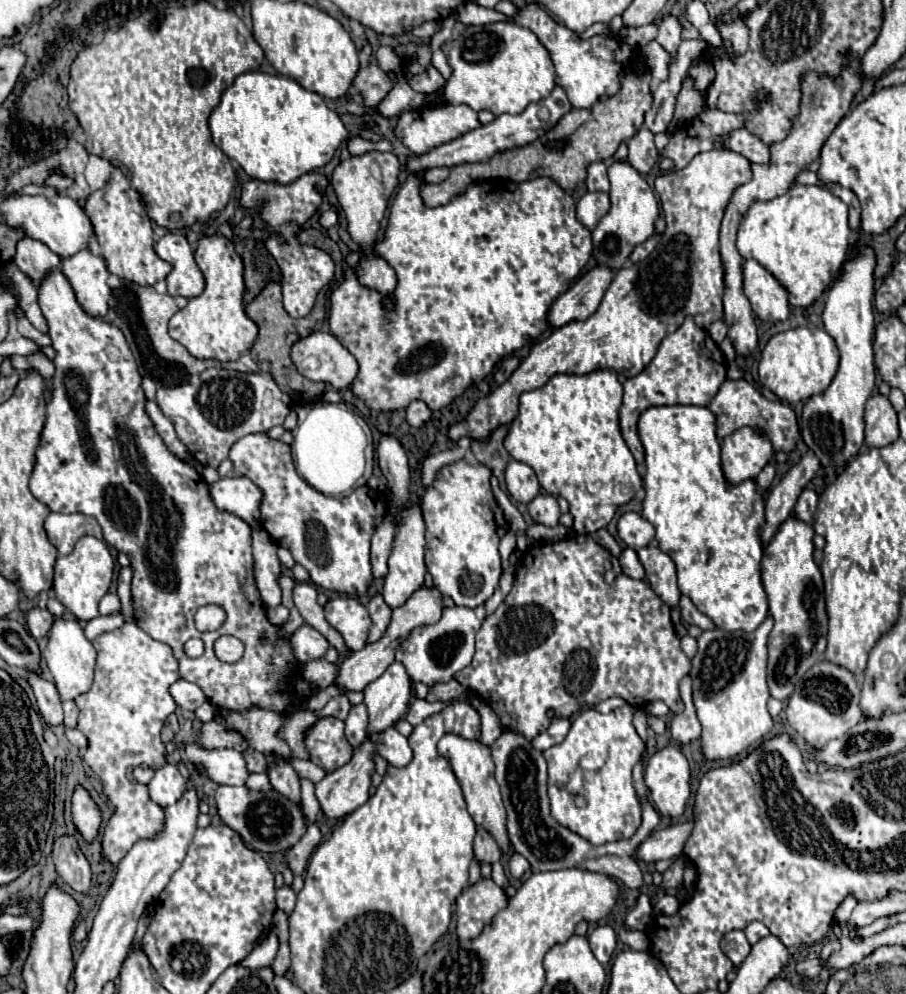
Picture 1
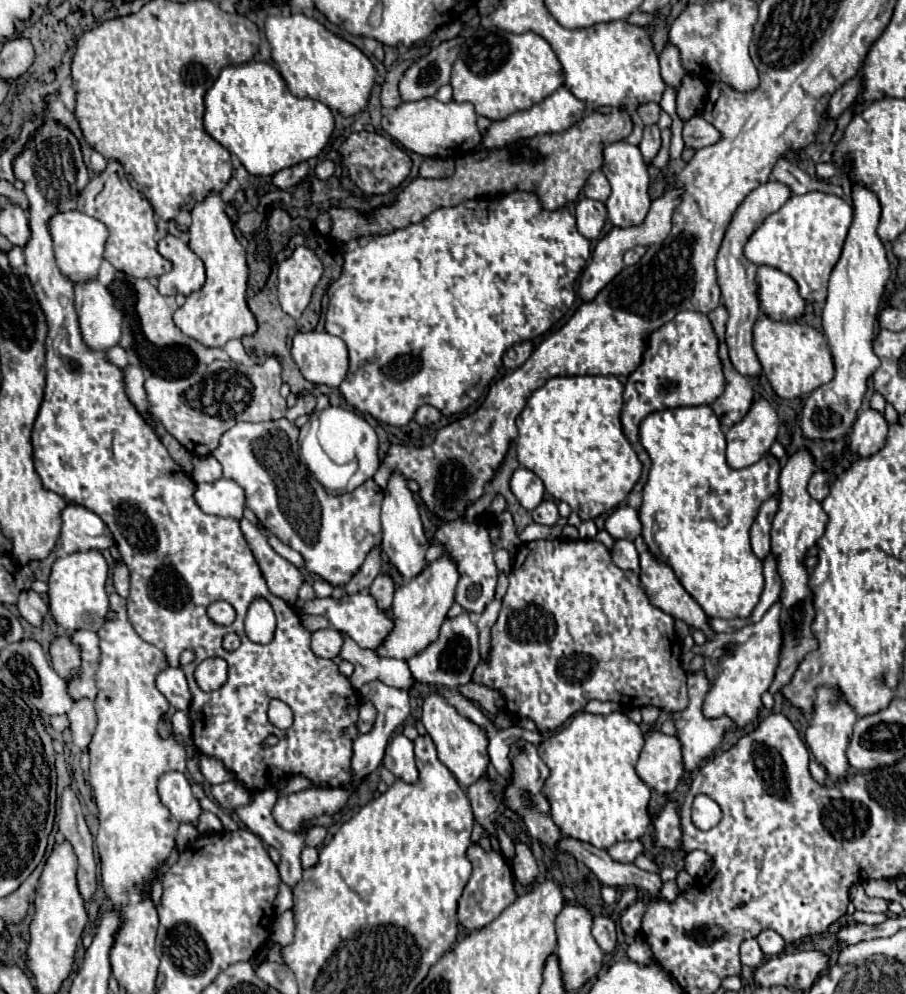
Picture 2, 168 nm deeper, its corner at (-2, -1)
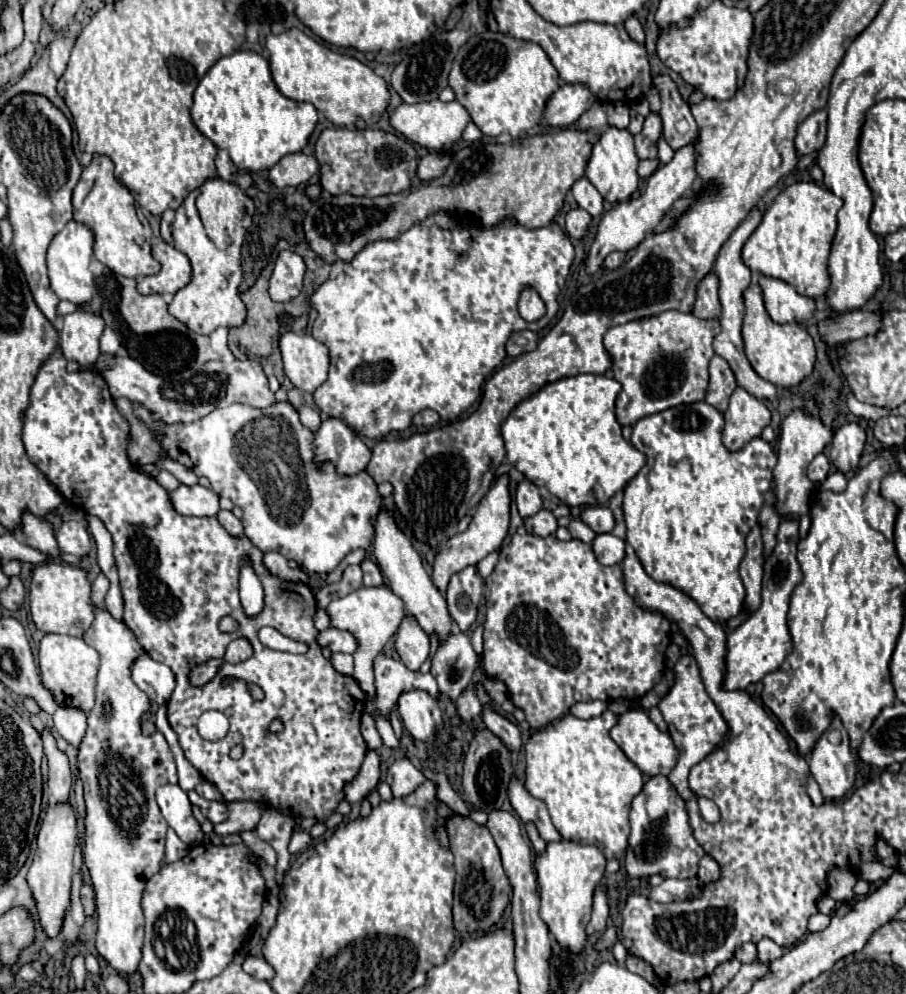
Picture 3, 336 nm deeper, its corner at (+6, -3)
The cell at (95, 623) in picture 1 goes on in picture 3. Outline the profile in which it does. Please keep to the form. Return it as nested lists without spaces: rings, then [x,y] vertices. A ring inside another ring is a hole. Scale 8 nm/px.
[[[46,634],[40,640],[40,676],[42,684],[52,692],[54,700],[60,706],[72,706],[82,712],[90,712],[94,706],[94,686],[98,672],[98,652],[90,648],[82,638],[62,636],[62,634]]]

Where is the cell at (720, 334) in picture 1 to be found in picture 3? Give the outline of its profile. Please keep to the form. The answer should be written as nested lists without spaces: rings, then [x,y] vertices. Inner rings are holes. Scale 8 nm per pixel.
[[[712,270],[710,274],[706,274],[706,278],[702,278],[702,282],[698,282],[698,290],[696,290],[696,302],[694,302],[694,310],[692,314],[698,318],[718,318],[722,312],[720,300],[718,300],[718,276]]]

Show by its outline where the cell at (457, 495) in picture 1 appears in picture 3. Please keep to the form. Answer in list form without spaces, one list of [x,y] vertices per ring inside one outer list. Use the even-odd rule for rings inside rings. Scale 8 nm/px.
[[[468,566],[450,578],[446,590],[446,604],[452,620],[458,624],[462,632],[468,632],[470,626],[476,622],[482,590],[484,590],[484,582],[476,574],[474,566]]]

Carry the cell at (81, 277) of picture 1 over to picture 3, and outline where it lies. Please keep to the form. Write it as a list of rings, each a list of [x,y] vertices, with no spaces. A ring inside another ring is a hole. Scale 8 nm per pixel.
[[[82,304],[82,310],[64,316],[64,328],[60,330],[60,350],[66,360],[80,364],[80,370],[92,370],[100,354],[100,336],[104,332],[104,318],[96,316],[90,304]]]

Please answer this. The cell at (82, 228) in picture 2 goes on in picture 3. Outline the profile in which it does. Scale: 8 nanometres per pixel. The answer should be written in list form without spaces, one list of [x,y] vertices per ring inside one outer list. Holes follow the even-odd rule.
[[[70,220],[50,242],[48,246],[48,278],[52,292],[62,298],[70,300],[74,304],[86,304],[94,296],[94,276],[90,272],[90,260],[92,260],[92,246],[94,246],[94,234],[88,226],[78,224]]]

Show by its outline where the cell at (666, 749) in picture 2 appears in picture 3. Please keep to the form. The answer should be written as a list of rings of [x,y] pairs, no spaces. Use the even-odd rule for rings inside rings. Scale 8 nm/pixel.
[[[628,710],[624,714],[618,716],[616,726],[610,730],[612,740],[624,750],[624,754],[642,770],[642,774],[646,776],[668,776],[670,770],[674,768],[676,760],[678,760],[678,750],[670,738],[670,734],[660,732],[654,722],[648,718],[648,714],[644,710]]]

